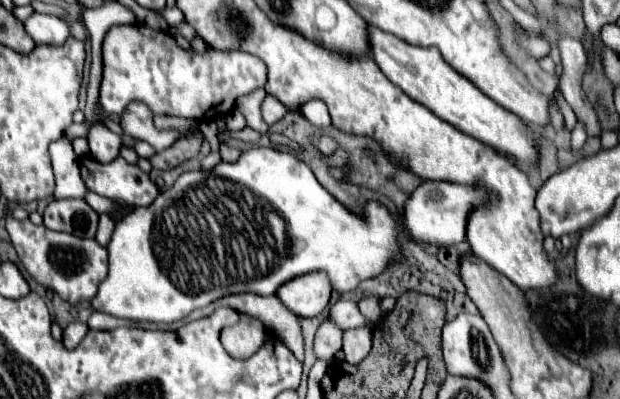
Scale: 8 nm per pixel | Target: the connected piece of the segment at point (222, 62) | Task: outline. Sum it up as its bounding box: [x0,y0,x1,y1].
[100,26,266,118]

